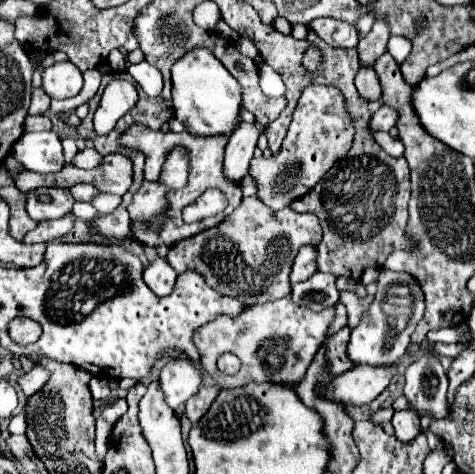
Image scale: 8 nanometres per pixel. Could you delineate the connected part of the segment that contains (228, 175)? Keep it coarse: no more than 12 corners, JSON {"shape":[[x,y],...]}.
{"shape":[[241,122],[225,146],[223,176],[241,186],[259,134],[259,122]]}

